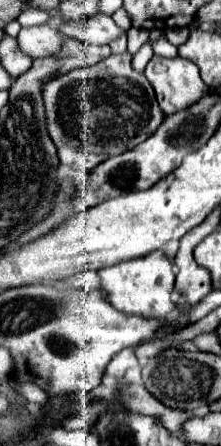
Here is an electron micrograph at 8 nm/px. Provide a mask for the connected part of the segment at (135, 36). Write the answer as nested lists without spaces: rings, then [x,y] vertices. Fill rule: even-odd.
[[[131,27],[131,29],[129,29],[129,47],[127,47],[127,51],[129,51],[131,55],[135,55],[145,41],[149,41],[149,33]]]

